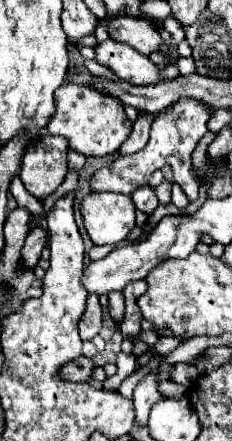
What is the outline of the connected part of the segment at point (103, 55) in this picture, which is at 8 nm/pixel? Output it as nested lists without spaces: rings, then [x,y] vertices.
[[[106,39],[104,43],[100,43],[96,47],[96,59],[98,63],[110,67],[120,79],[134,85],[156,85],[180,77],[180,71],[174,63],[168,67],[160,67],[146,55],[136,53],[136,49],[116,39]]]

